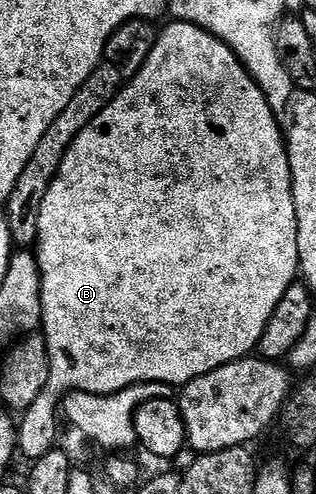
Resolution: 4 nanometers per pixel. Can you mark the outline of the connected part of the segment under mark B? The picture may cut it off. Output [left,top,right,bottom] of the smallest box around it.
[16,21,299,463]

